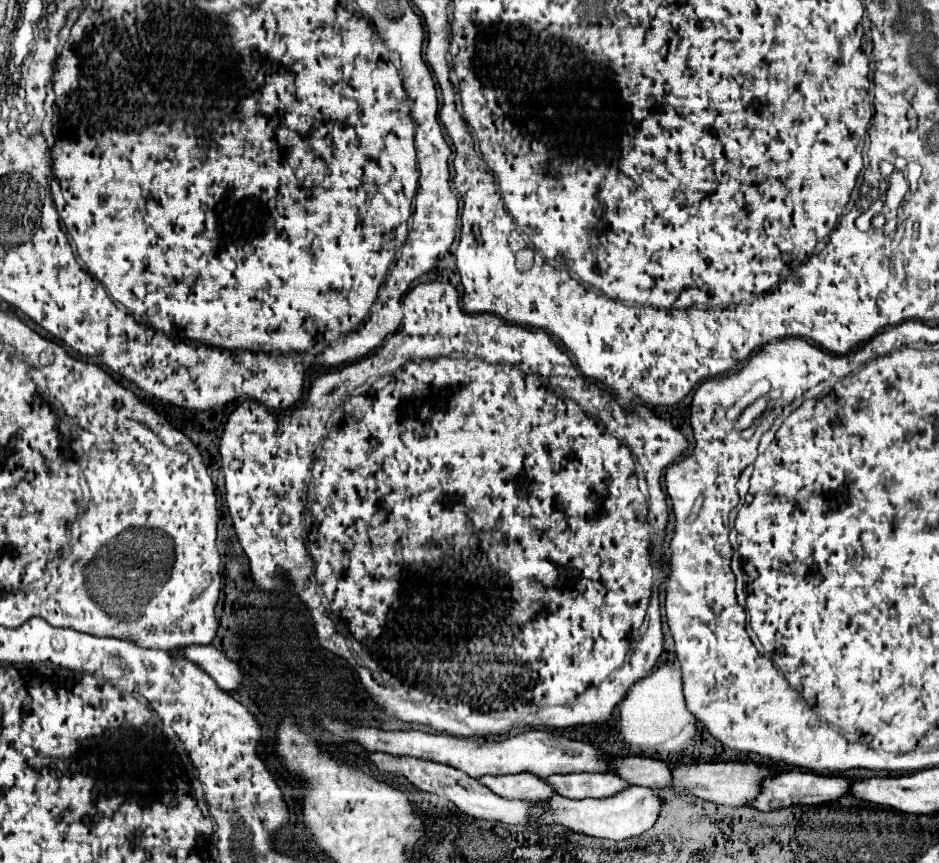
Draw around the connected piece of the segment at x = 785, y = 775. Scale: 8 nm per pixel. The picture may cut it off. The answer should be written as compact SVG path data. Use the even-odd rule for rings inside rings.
M787 770L761 780L759 794L755 800L749 802L749 806L761 812L767 812L767 810L779 810L795 804L825 804L847 796L847 784L851 784L851 780L837 778L837 776L819 776L813 772L801 772L801 770Z

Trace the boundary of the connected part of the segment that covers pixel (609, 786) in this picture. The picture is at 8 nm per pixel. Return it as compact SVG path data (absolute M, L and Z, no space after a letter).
M553 774L543 780L559 796L573 800L607 798L629 786L615 774Z

